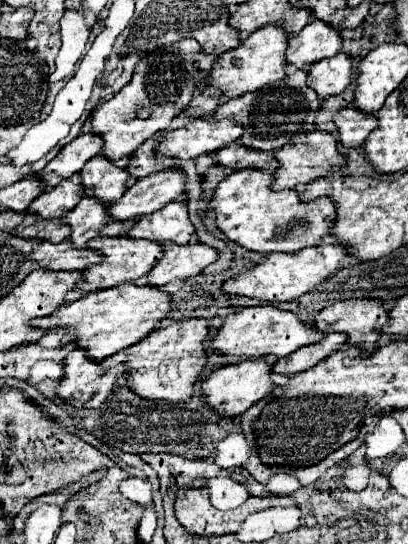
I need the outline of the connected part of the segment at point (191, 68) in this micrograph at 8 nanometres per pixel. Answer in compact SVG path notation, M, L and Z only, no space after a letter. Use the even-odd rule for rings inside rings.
M182 38L170 46L158 48L140 56L140 62L134 68L132 80L110 100L102 102L92 112L90 128L94 134L100 134L104 140L102 154L110 160L120 160L130 156L142 142L146 142L158 130L166 130L168 124L188 108L192 94L198 88L200 70L194 66L194 56L200 54L200 44L192 38ZM146 108L150 112L148 120L140 120L136 112Z

